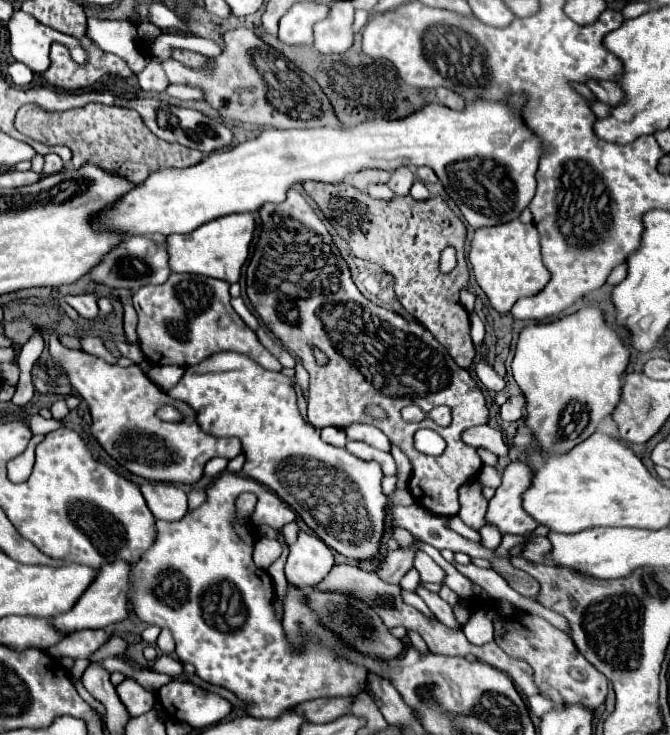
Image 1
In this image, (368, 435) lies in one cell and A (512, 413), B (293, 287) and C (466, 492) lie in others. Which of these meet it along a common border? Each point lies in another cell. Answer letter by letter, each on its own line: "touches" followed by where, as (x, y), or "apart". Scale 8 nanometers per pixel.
A: apart
B: touches (374, 425)
C: apart

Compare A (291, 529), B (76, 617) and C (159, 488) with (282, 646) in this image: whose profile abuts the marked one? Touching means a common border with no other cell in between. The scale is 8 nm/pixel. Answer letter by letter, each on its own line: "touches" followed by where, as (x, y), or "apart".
A: touches (286, 524)
B: touches (129, 590)
C: touches (172, 520)

